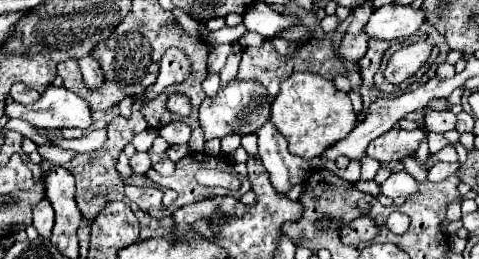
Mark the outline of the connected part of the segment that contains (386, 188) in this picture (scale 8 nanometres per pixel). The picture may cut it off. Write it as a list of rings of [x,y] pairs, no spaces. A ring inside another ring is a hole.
[[[398,171],[398,173],[392,173],[382,185],[380,185],[380,193],[382,195],[388,195],[388,197],[412,197],[414,193],[418,191],[418,181],[408,175],[406,171]]]

